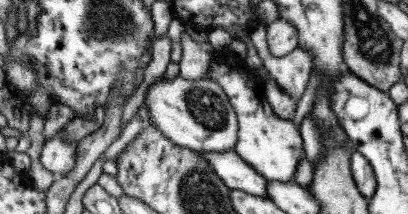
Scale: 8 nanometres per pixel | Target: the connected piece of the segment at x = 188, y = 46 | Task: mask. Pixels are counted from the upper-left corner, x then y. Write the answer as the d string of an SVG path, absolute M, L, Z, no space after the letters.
M184 31L181 33L180 44L182 55L177 63L178 76L188 80L206 79L210 59L215 51L213 47L207 41L194 42Z

